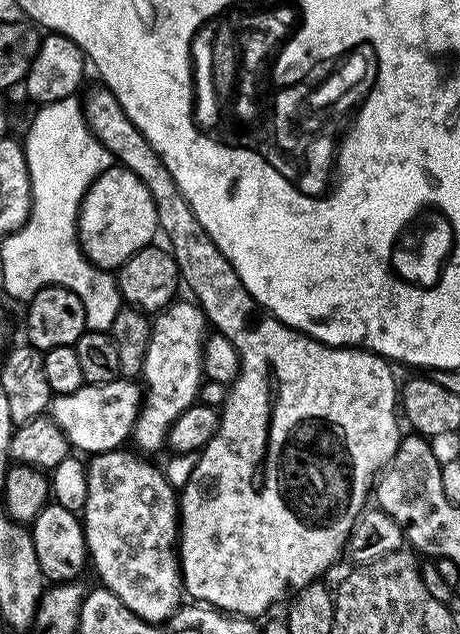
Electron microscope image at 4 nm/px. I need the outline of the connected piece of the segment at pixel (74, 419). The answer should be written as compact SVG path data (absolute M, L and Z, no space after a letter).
M120 377L112 383L84 384L77 393L57 395L52 398L49 408L50 417L62 429L74 450L85 451L87 455L99 455L103 451L113 451L124 446L131 439L131 430L139 416L141 406L141 387L138 382Z

